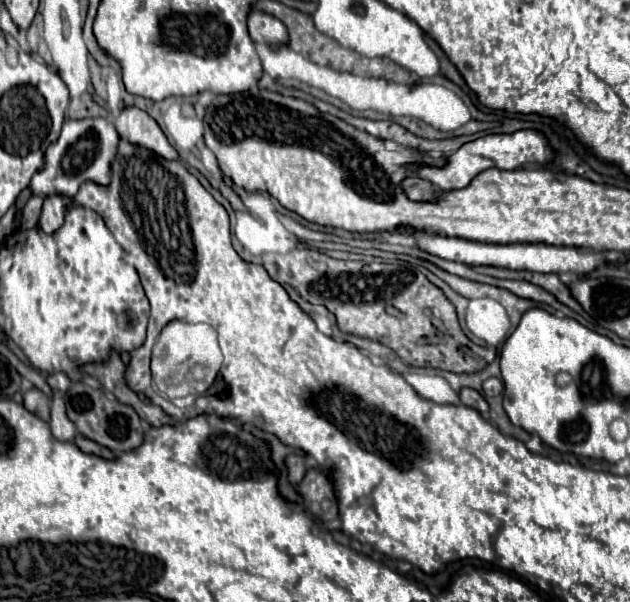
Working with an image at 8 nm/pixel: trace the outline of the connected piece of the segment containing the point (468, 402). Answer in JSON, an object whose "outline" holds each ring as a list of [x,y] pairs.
{"outline":[[[462,388],[462,390],[460,390],[460,400],[462,400],[464,406],[470,406],[470,408],[474,408],[474,410],[478,410],[478,412],[488,412],[488,402],[486,402],[484,396],[482,396],[478,390],[474,390],[474,388]]]}

